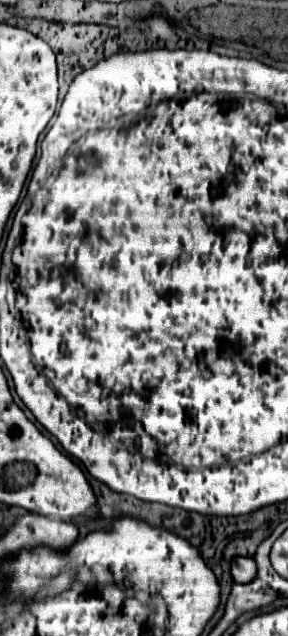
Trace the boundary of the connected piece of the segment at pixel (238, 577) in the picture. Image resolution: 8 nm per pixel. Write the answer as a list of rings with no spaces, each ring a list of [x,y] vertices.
[[[237,557],[231,565],[231,573],[237,583],[251,583],[257,577],[257,563],[249,557]]]

